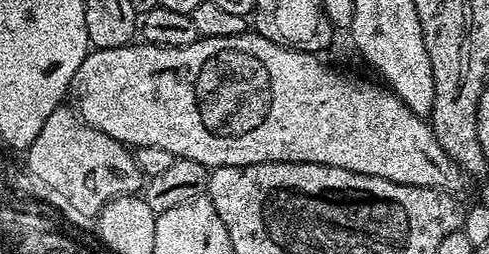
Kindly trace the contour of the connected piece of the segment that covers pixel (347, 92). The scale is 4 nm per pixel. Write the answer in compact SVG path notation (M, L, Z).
M246 32L239 36L219 36L218 38L197 37L195 44L187 44L183 48L167 48L166 46L147 46L130 44L119 48L90 49L88 56L79 64L79 72L75 72L71 87L72 105L81 119L91 128L102 130L107 136L119 140L123 145L136 148L150 146L163 148L171 152L174 158L195 160L195 164L203 164L207 168L218 166L254 166L264 162L302 162L303 164L323 164L343 168L347 172L359 172L367 176L379 176L383 180L391 180L395 184L408 186L426 186L436 190L457 192L463 179L463 171L443 152L443 144L435 138L432 125L426 119L411 112L407 104L397 99L396 94L380 85L372 86L369 82L360 82L349 74L340 74L321 63L322 59L315 54L305 54L301 50L292 50L286 46L275 44L256 32Z

